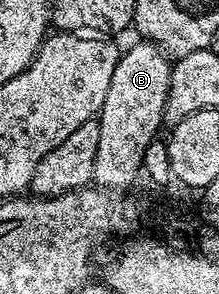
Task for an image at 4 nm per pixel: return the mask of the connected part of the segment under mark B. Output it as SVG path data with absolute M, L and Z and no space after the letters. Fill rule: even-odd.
M137 41L134 47L125 47L121 59L115 65L115 73L111 77L111 89L107 89L107 97L103 97L101 114L97 119L99 125L99 150L95 153L93 183L106 191L125 193L129 186L136 181L137 175L142 174L141 162L143 153L147 153L147 145L157 138L157 130L165 123L165 106L173 80L173 69L170 56L160 47L148 41Z

